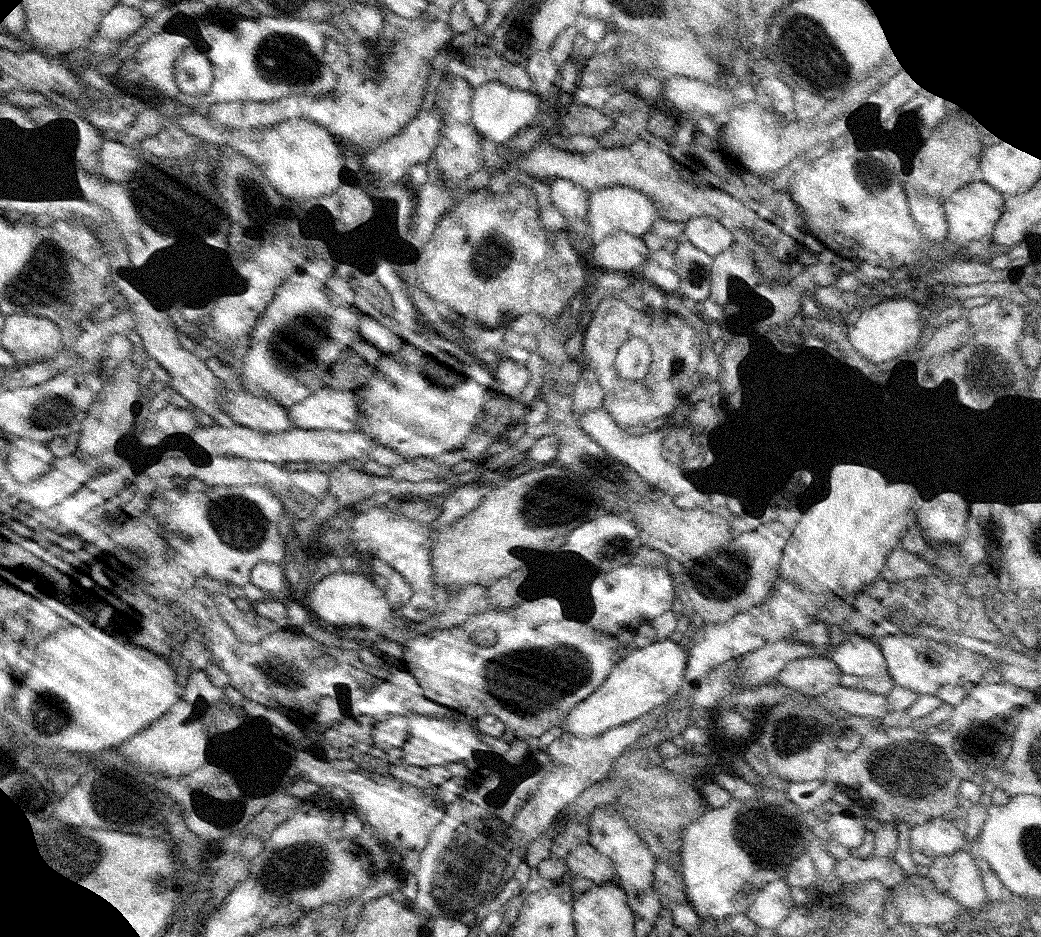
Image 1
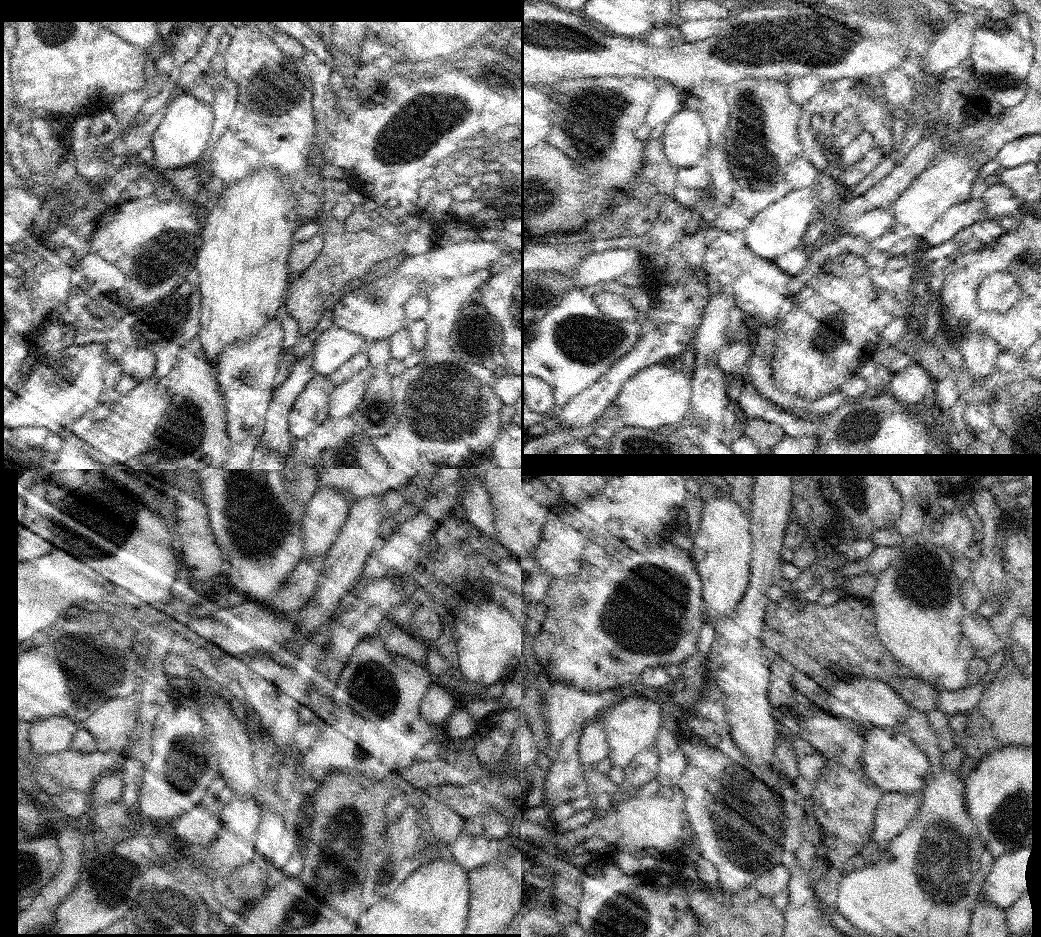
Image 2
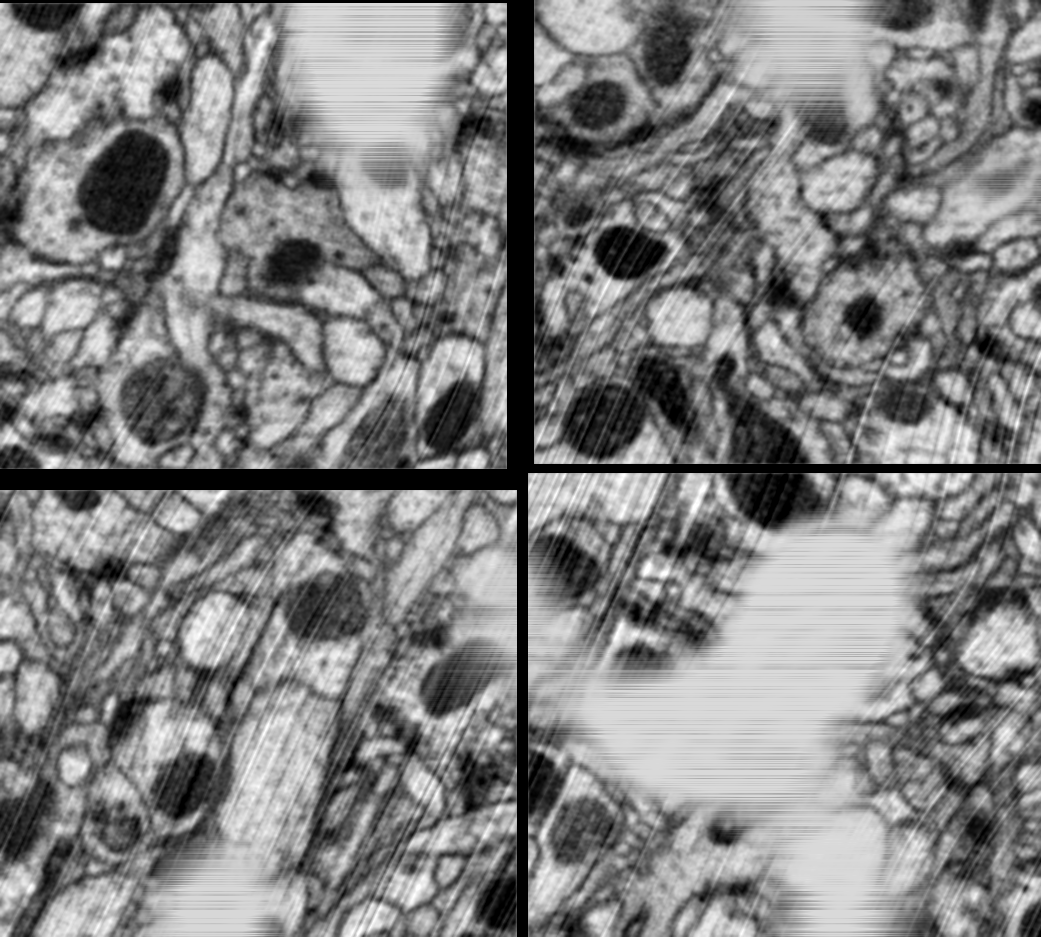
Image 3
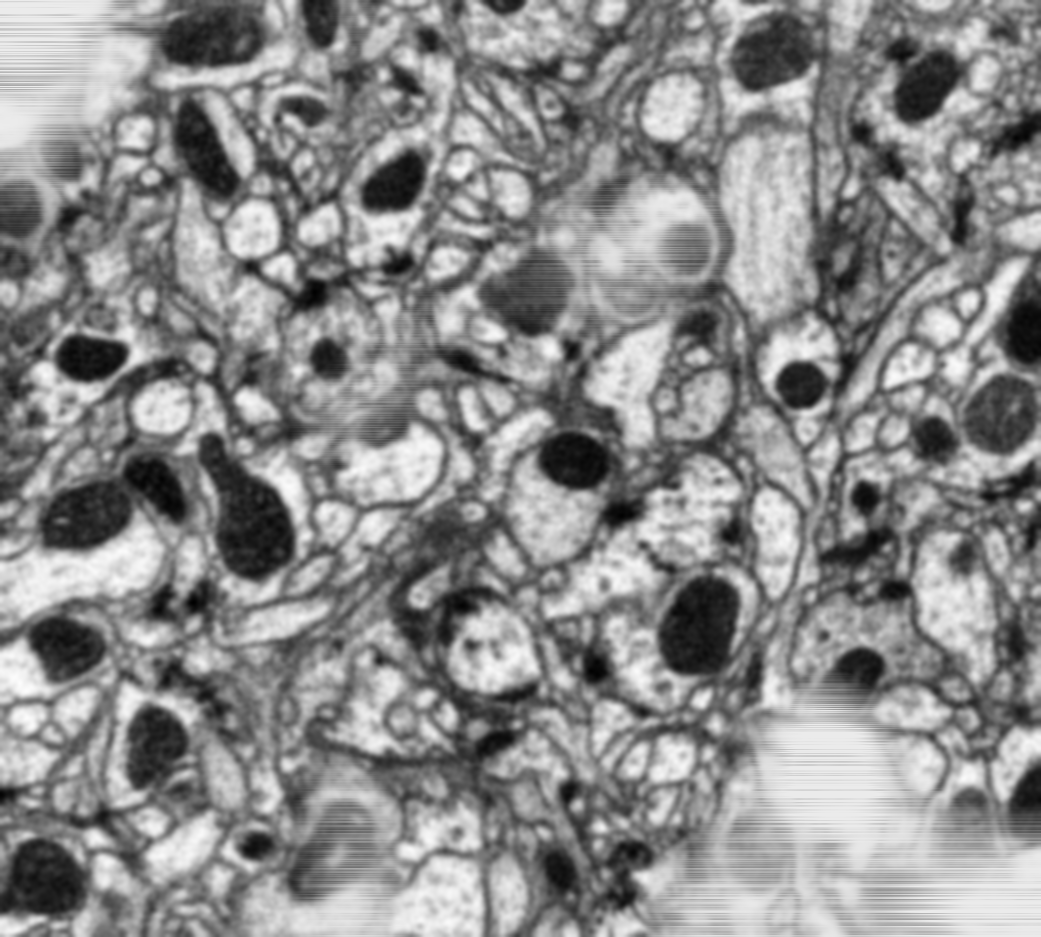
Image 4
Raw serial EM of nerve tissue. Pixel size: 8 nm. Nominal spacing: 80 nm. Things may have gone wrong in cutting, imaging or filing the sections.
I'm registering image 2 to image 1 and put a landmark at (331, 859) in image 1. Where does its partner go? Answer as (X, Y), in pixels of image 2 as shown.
(636, 900)

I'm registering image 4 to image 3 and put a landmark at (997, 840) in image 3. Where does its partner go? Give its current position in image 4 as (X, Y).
(576, 880)

